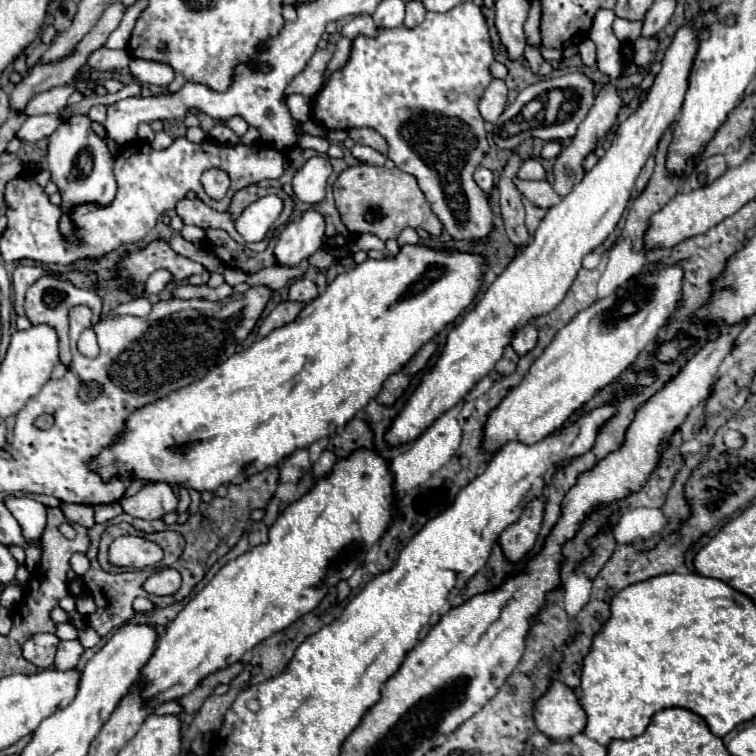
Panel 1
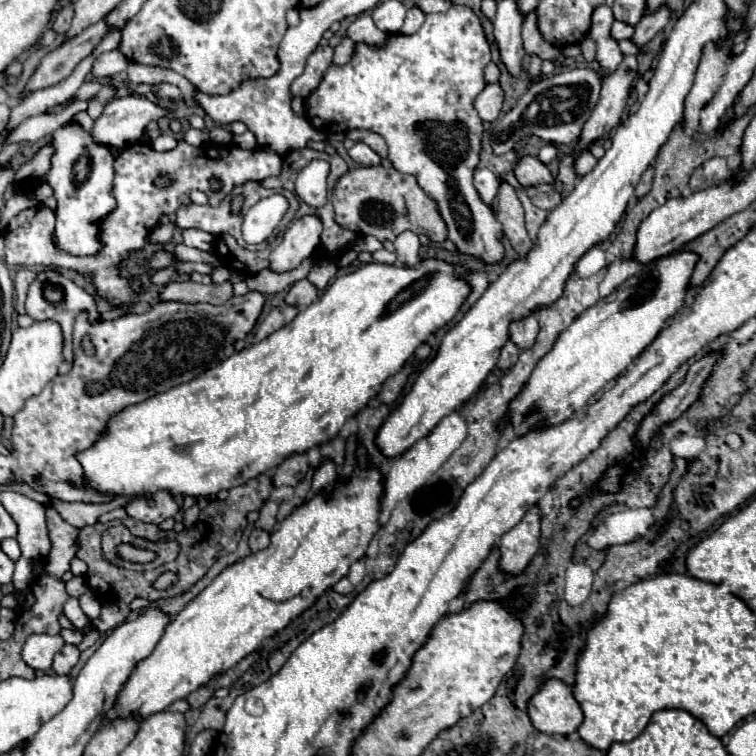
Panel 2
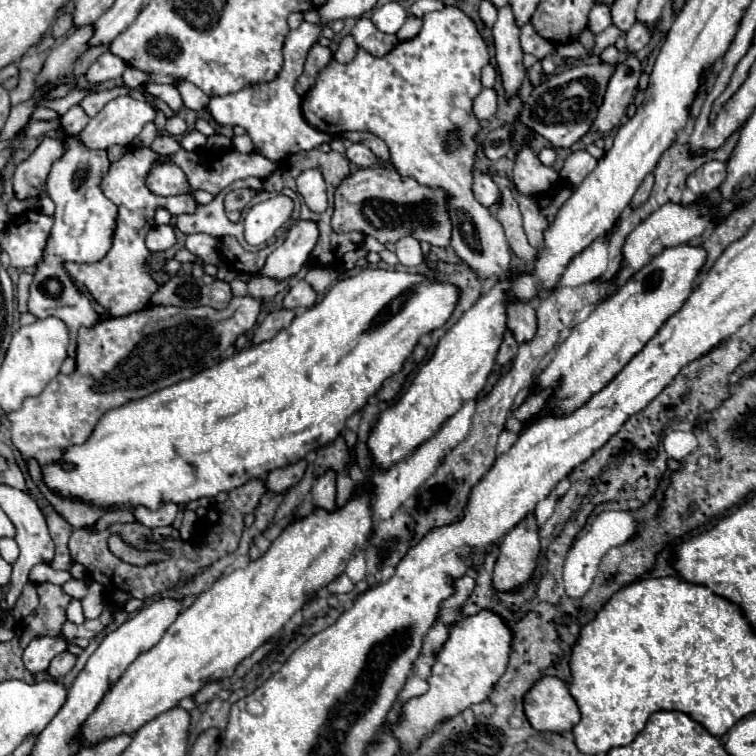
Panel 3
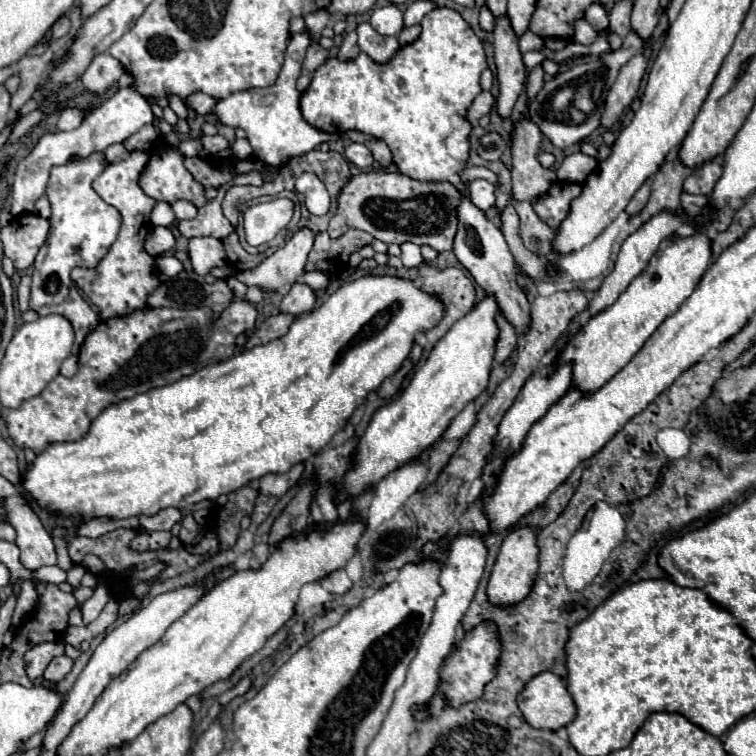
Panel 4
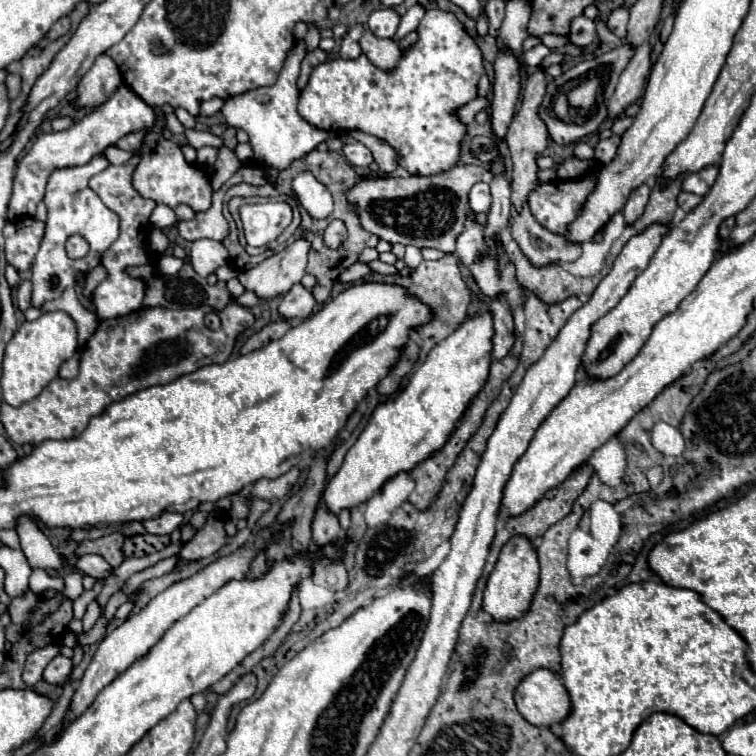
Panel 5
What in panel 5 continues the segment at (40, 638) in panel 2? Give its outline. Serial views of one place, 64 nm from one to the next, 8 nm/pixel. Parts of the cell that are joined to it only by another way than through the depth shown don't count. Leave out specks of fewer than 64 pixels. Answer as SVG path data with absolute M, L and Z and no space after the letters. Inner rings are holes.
M50 644L46 648L40 648L40 650L34 650L28 658L26 658L26 666L24 666L24 672L22 672L22 680L26 682L28 688L32 688L36 682L42 680L42 672L44 668L48 666L48 662L58 656L58 646L56 644Z

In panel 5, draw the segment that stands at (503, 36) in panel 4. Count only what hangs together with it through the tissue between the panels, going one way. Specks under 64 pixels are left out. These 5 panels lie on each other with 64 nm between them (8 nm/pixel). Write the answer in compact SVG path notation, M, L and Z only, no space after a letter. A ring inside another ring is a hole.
M498 52L494 62L494 98L490 102L490 124L496 140L506 136L506 130L514 116L514 106L520 92L520 62L512 52Z

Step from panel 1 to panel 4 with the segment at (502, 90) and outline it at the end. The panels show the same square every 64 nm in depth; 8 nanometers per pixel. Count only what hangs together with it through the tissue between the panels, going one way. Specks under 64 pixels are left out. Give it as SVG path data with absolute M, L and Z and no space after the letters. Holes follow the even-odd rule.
M480 92L480 94L474 98L472 106L468 108L466 118L468 118L470 122L476 122L478 118L482 118L482 116L490 114L490 110L492 110L492 108L494 108L494 96L492 96L490 92Z

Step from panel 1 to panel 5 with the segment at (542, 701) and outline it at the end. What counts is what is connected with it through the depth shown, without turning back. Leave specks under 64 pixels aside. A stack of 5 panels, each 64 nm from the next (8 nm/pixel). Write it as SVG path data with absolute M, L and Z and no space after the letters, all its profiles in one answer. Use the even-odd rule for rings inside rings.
M552 670L530 672L514 692L518 712L534 726L560 724L570 712L570 696Z

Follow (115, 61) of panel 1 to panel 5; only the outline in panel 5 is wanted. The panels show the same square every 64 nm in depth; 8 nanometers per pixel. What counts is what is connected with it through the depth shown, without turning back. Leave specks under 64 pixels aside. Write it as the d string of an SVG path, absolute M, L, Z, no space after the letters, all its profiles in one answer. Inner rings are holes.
M106 53L96 58L90 70L80 80L80 86L76 88L78 96L74 100L76 108L98 108L118 88L122 82L120 70L110 56Z

